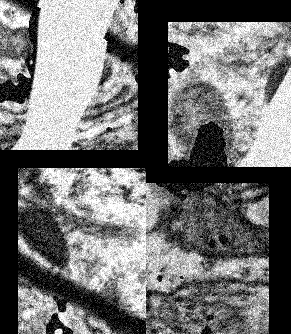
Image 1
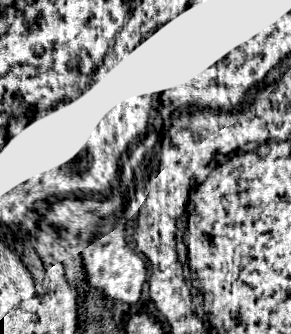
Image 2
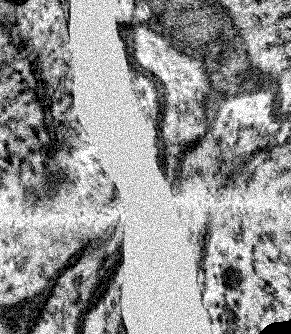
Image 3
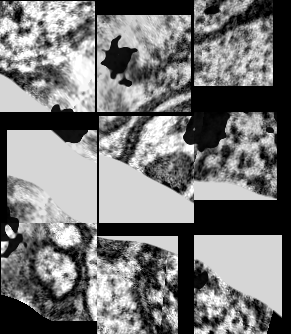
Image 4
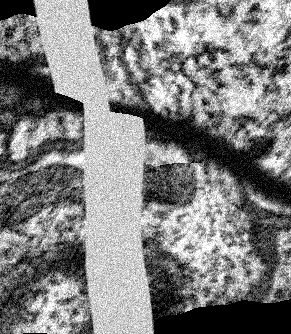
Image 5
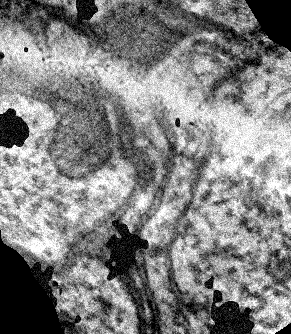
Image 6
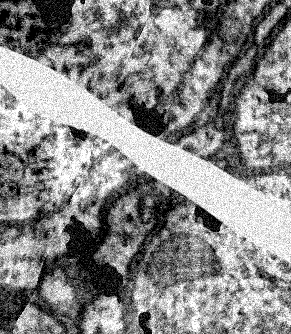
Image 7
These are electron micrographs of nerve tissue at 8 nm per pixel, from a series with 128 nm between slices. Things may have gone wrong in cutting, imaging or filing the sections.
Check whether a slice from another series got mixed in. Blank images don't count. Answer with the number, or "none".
1

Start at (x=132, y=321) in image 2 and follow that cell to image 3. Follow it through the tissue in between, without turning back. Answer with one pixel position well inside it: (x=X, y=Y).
(x=126, y=5)

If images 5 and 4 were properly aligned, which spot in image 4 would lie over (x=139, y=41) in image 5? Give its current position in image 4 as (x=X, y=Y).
(x=6, y=59)

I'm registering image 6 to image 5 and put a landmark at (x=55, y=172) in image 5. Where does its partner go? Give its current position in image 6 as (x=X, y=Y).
(x=106, y=114)

